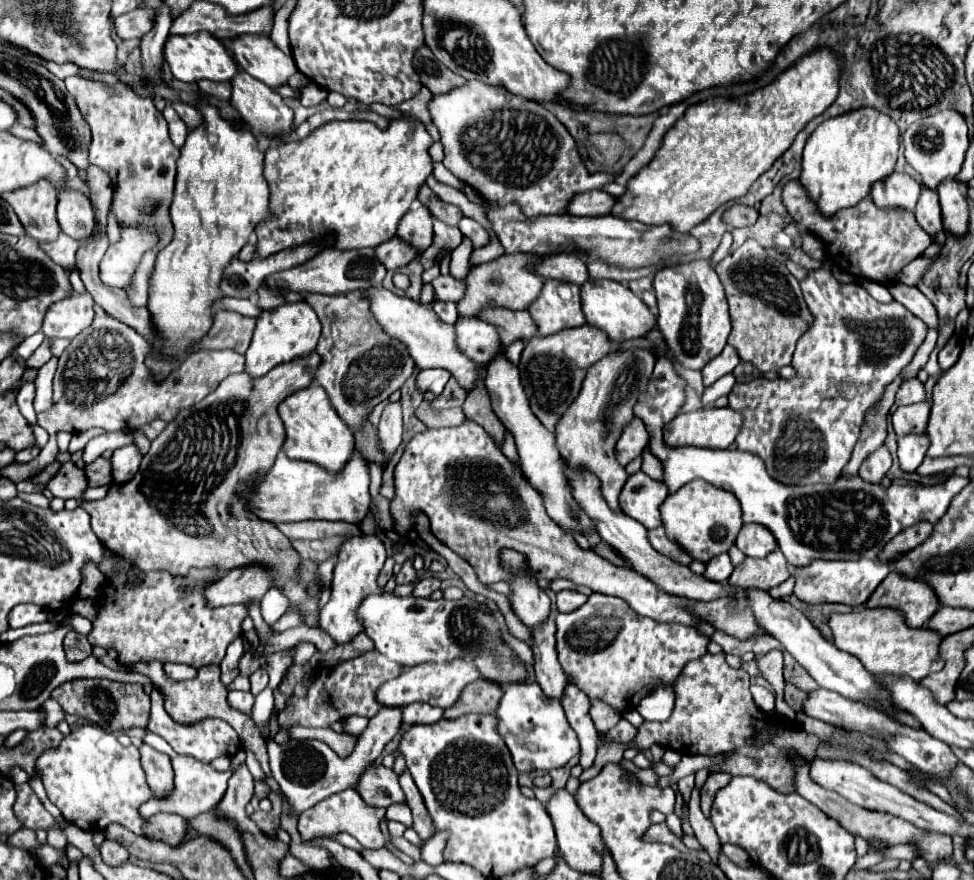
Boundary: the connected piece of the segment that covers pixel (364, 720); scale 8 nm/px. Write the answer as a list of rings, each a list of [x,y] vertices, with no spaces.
[[[352,715],[344,721],[344,729],[346,733],[352,733],[352,735],[360,735],[368,725],[368,717],[358,717],[358,715]]]

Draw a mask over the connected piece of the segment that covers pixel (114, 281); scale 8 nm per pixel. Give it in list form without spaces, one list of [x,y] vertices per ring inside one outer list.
[[[122,229],[120,243],[108,247],[100,263],[100,279],[110,287],[126,287],[128,279],[134,275],[136,265],[146,249],[154,245],[154,237],[136,233],[136,229]]]

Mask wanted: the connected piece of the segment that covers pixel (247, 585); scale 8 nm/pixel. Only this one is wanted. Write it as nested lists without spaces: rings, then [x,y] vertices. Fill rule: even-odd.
[[[252,565],[250,569],[232,569],[206,589],[206,601],[210,607],[260,601],[272,585],[270,573],[262,573],[262,569],[254,569]]]

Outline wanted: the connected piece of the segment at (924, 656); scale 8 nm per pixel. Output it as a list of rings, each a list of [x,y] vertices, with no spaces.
[[[858,609],[850,613],[834,613],[828,621],[834,645],[856,655],[872,675],[908,675],[914,681],[924,679],[940,665],[938,645],[942,637],[930,629],[912,629],[896,609]]]

